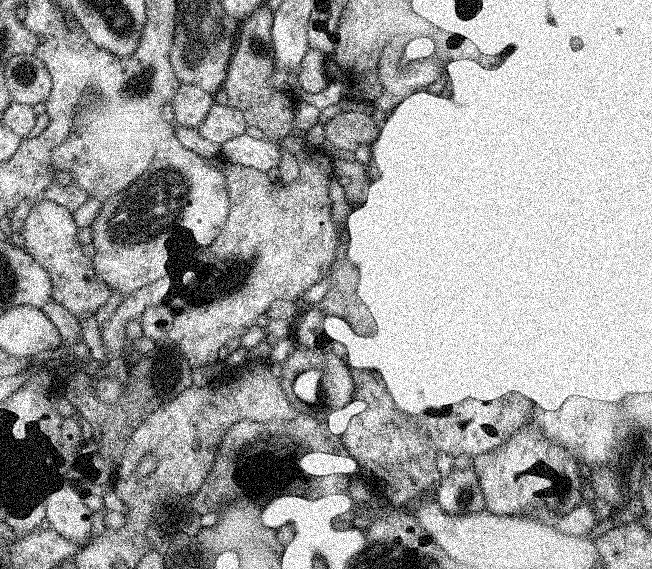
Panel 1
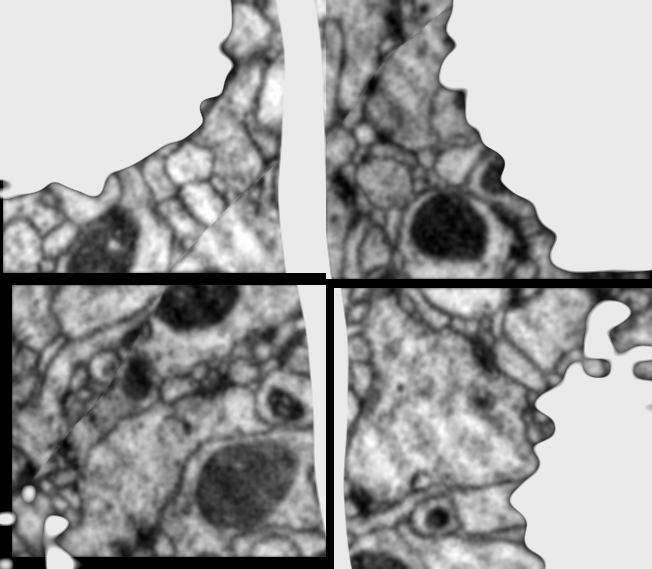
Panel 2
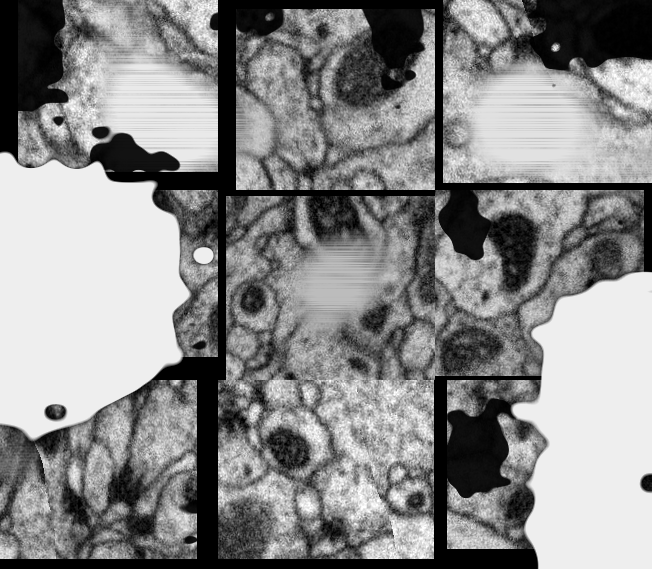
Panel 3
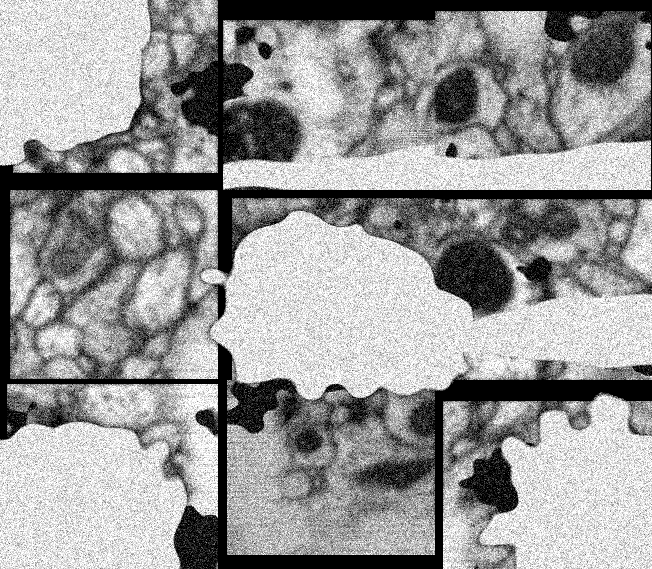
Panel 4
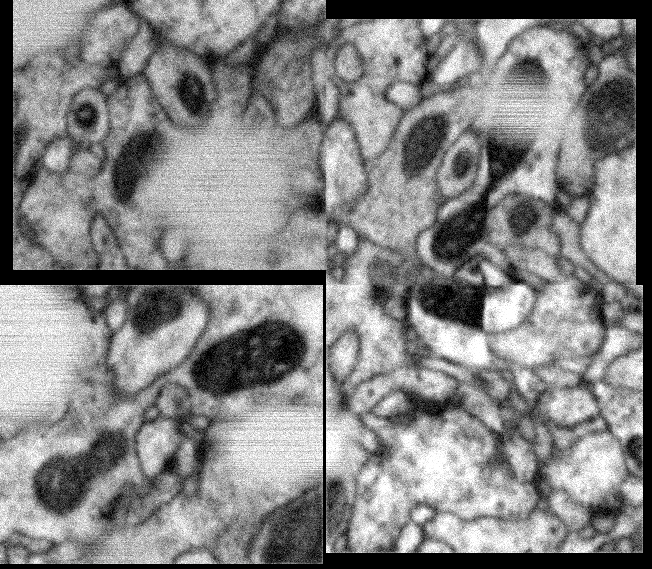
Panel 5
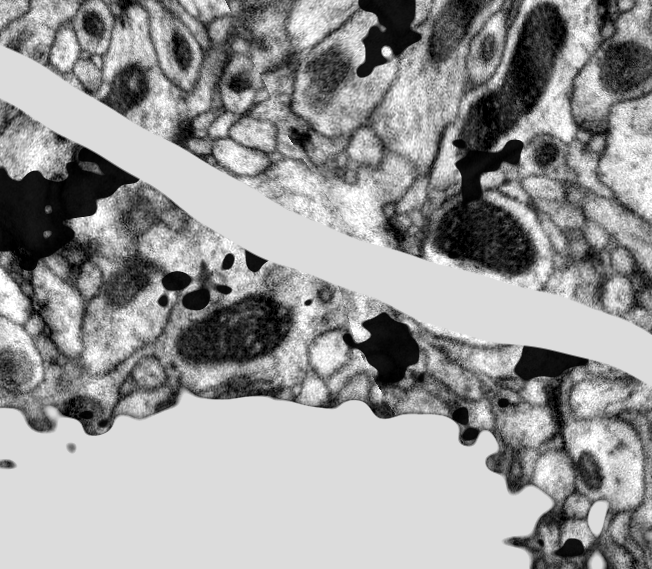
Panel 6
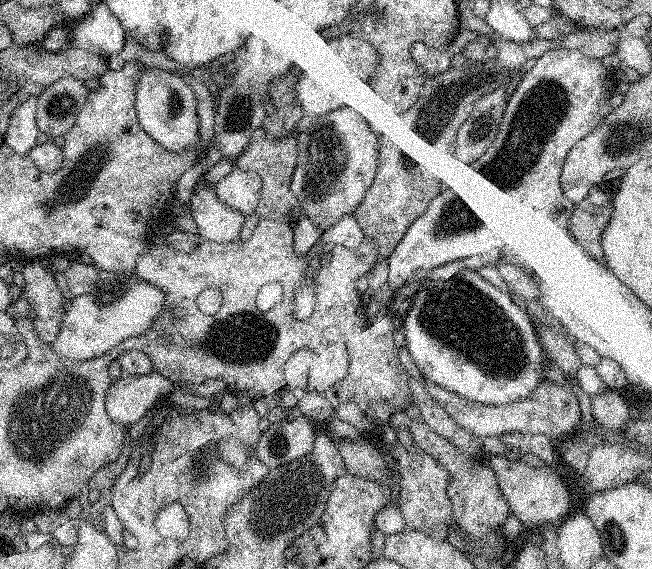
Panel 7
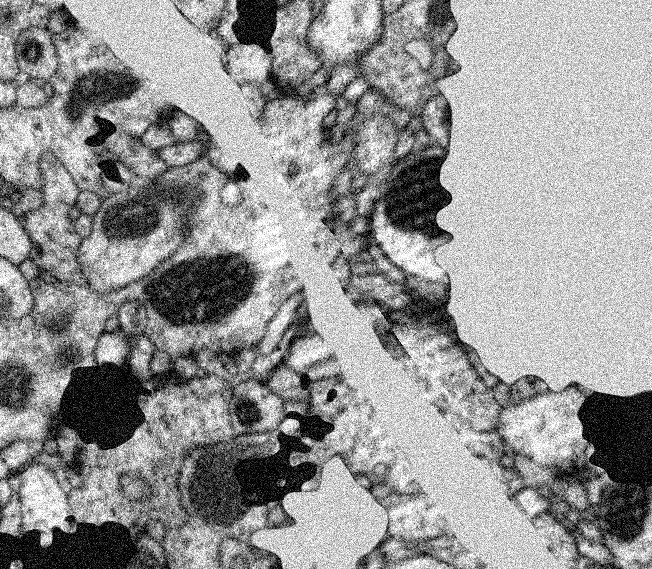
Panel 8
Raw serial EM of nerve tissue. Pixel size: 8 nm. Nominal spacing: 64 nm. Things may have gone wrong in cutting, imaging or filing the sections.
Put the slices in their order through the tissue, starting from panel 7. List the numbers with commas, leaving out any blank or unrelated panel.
7, 6, 5, 8, 4, 2, 1, 3

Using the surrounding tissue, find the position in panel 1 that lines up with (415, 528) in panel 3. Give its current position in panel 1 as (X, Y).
(474, 522)

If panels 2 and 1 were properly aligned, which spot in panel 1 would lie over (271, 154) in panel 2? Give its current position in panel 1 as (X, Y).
(293, 99)

